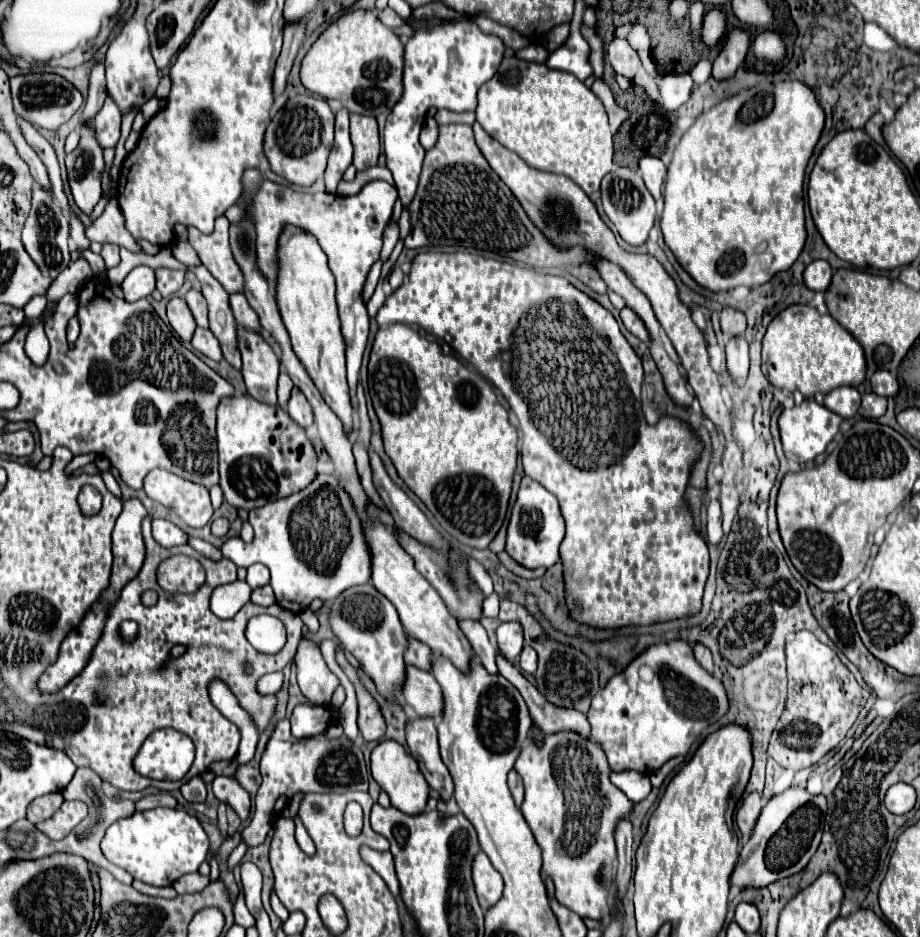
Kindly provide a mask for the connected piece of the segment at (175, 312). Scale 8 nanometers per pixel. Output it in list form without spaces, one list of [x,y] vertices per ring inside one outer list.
[[[174,296],[170,302],[168,302],[168,320],[170,320],[170,326],[178,332],[178,336],[186,342],[192,340],[192,334],[196,330],[196,320],[192,318],[192,312],[188,310],[188,304]]]

